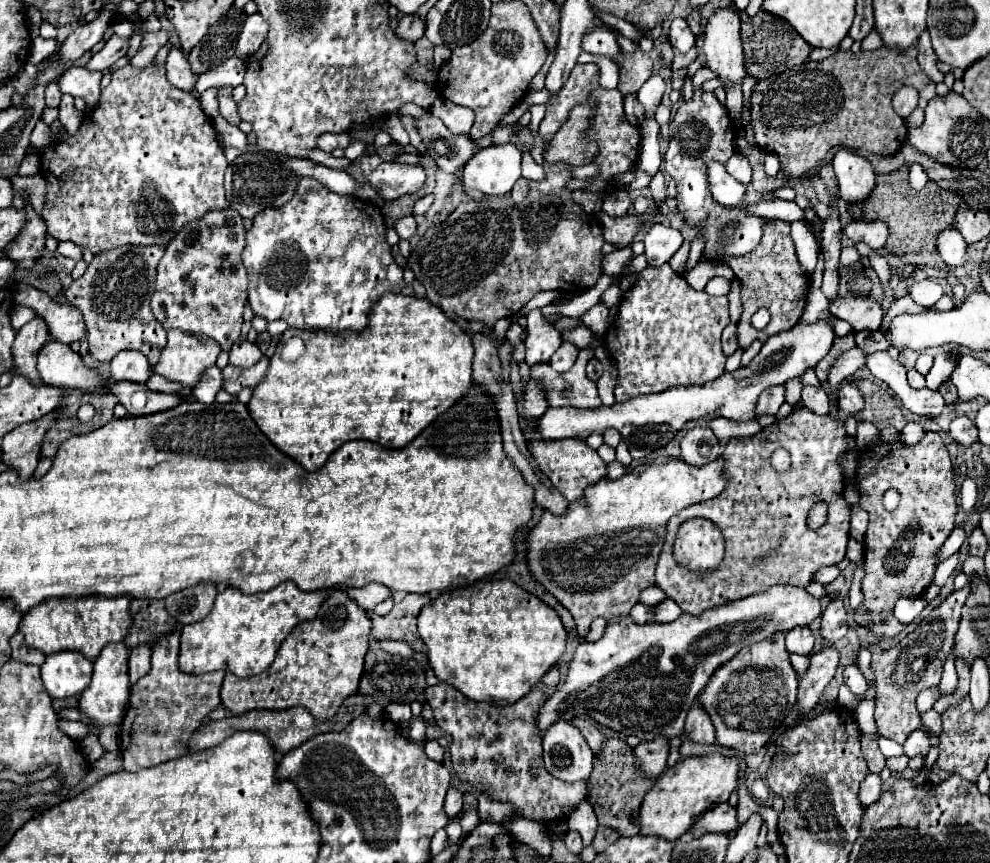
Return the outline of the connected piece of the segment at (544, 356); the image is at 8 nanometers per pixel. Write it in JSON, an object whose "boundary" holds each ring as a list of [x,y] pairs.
{"boundary":[[[535,308],[527,314],[527,340],[525,340],[527,356],[525,356],[525,362],[529,366],[533,366],[537,362],[549,362],[549,358],[561,346],[561,342],[563,342],[561,332],[555,328],[555,324],[551,320],[547,320],[541,314],[541,308]]]}

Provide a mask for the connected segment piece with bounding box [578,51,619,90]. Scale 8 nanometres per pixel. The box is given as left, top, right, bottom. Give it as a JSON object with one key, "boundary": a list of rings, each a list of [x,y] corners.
{"boundary":[[[582,51],[578,58],[578,63],[597,64],[600,71],[599,82],[601,87],[607,90],[617,87],[619,81],[619,69],[615,62],[603,56],[593,56]]]}

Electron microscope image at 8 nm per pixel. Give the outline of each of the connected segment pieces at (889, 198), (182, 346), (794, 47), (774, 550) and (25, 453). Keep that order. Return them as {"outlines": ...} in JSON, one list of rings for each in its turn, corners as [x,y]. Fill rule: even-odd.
{"outlines":[[[[901,166],[899,170],[877,176],[877,188],[871,198],[865,200],[863,206],[851,206],[849,212],[863,222],[885,222],[889,228],[889,250],[887,254],[899,258],[905,264],[931,266],[939,270],[951,270],[937,250],[937,236],[955,224],[957,210],[961,208],[961,196],[951,190],[941,190],[935,182],[927,182],[927,186],[917,192],[907,182],[909,166]]],[[[169,330],[167,346],[161,352],[159,362],[153,366],[153,372],[171,382],[179,382],[185,388],[195,388],[203,372],[215,366],[219,352],[221,348],[211,338],[183,330]]],[[[741,10],[739,18],[741,18],[741,42],[745,52],[745,68],[751,78],[765,80],[773,74],[781,74],[781,70],[785,68],[803,64],[809,58],[811,46],[783,18],[765,10],[757,12],[755,16],[747,16],[747,12]]],[[[845,382],[839,390],[839,418],[831,418],[831,416],[823,416],[821,424],[819,424],[819,416],[813,414],[807,408],[801,410],[793,410],[787,418],[775,422],[769,428],[763,428],[759,434],[751,436],[751,438],[735,438],[729,440],[729,444],[723,450],[723,458],[725,458],[725,490],[703,502],[703,504],[693,504],[685,510],[681,510],[679,514],[675,514],[669,522],[667,522],[667,536],[665,536],[665,544],[663,544],[663,552],[659,556],[657,562],[657,584],[659,588],[677,602],[677,606],[687,612],[687,614],[701,614],[707,608],[713,608],[717,604],[725,604],[729,600],[737,600],[737,598],[745,598],[749,594],[757,594],[757,592],[765,592],[775,584],[787,584],[787,586],[805,586],[811,582],[811,576],[821,568],[821,566],[833,566],[839,564],[845,558],[845,550],[847,550],[847,534],[849,534],[849,506],[847,504],[833,504],[837,498],[841,498],[843,494],[843,474],[841,468],[837,466],[839,456],[845,452],[845,424],[843,420],[855,412],[859,412],[863,408],[863,396],[859,392],[859,388],[853,382]],[[777,448],[785,448],[791,454],[791,468],[785,474],[777,474],[771,468],[771,454]],[[819,502],[827,502],[829,504],[829,512],[827,512],[827,520],[821,528],[811,530],[807,526],[807,518],[809,518],[809,510],[819,504]],[[689,518],[707,518],[713,520],[727,542],[725,548],[725,558],[719,566],[717,572],[713,572],[707,578],[699,578],[693,572],[683,570],[681,566],[677,566],[677,562],[671,556],[671,544],[677,532],[679,522],[685,522]]],[[[61,410],[45,414],[45,418],[37,422],[27,422],[25,426],[19,426],[17,430],[11,430],[3,440],[1,440],[1,450],[3,450],[3,460],[11,464],[11,468],[19,470],[23,478],[31,478],[39,454],[41,454],[41,444],[47,434],[47,430],[57,422],[57,416],[61,416]]]]}

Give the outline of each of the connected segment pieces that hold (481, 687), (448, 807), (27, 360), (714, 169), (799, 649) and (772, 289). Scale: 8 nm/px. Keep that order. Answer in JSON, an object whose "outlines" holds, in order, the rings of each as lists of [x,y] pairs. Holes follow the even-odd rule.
{"outlines":[[[[479,580],[471,586],[443,592],[421,610],[417,620],[419,636],[427,646],[427,658],[435,676],[461,690],[465,696],[495,706],[509,706],[523,698],[545,672],[557,664],[567,642],[567,632],[557,612],[509,580]]],[[[449,788],[447,796],[445,796],[445,806],[443,806],[445,814],[449,818],[453,818],[457,812],[463,810],[463,794],[457,788]]],[[[35,316],[29,324],[25,324],[13,342],[13,358],[15,358],[15,370],[17,374],[33,378],[33,382],[39,382],[35,358],[37,350],[49,340],[49,330],[43,316]]],[[[719,162],[709,164],[709,190],[723,206],[737,206],[745,200],[747,194],[747,186],[729,176],[725,166]]],[[[797,626],[787,632],[787,650],[795,654],[811,654],[813,652],[813,632],[807,626]]],[[[783,220],[771,222],[765,228],[759,246],[753,252],[745,254],[745,256],[729,258],[727,266],[741,280],[743,314],[741,314],[739,330],[737,330],[737,338],[739,338],[741,348],[747,348],[755,338],[765,342],[769,336],[773,336],[777,332],[783,332],[783,330],[789,330],[789,328],[793,328],[797,324],[797,320],[799,320],[799,316],[803,312],[803,306],[805,306],[807,274],[803,272],[803,268],[797,262],[787,222],[783,222]],[[759,308],[767,308],[771,312],[771,322],[763,330],[749,328],[749,320]]]]}

